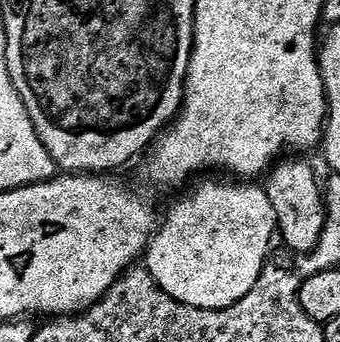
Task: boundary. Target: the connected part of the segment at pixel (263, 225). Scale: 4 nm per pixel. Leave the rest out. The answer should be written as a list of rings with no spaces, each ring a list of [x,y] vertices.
[[[208,177],[200,182],[185,199],[169,209],[165,219],[163,216],[148,246],[146,266],[154,281],[174,301],[221,311],[242,301],[264,272],[269,262],[268,246],[272,235],[274,239],[277,234],[274,205],[270,205],[263,186],[252,187],[256,185],[248,181]]]

